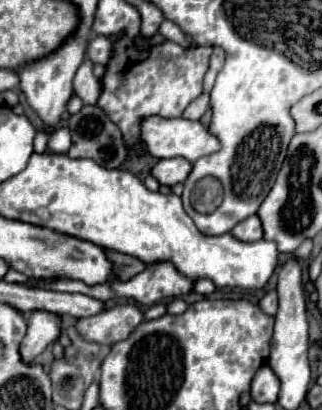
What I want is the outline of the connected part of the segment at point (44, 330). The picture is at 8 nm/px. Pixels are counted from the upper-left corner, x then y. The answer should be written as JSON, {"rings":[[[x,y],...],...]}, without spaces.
{"rings":[[[34,310],[28,316],[28,332],[20,346],[20,356],[24,364],[32,364],[34,358],[44,352],[48,344],[52,344],[58,338],[60,332],[60,320],[56,314],[46,310]]]}

